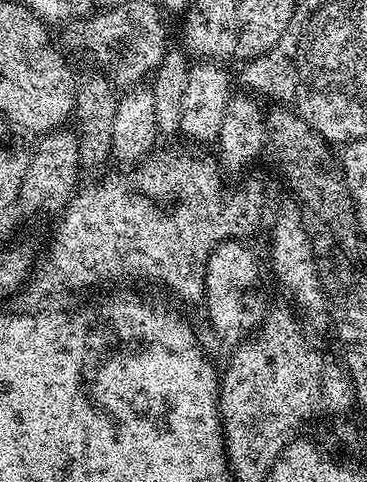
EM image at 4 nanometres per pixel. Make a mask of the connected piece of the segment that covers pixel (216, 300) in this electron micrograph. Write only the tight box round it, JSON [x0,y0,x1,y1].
[203,240,266,347]

